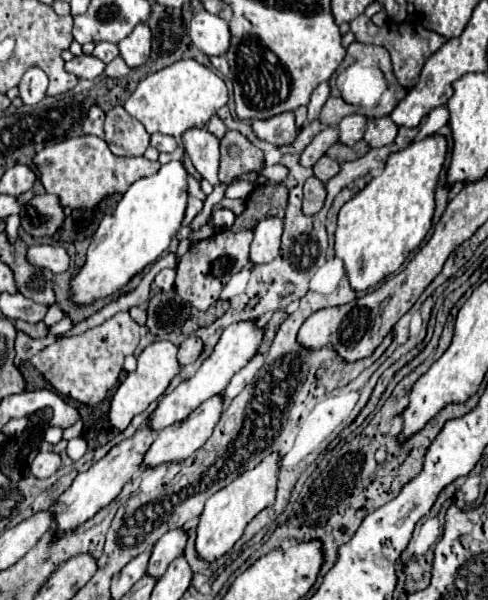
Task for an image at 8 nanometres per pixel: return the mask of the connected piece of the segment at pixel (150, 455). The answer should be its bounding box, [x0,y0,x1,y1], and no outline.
[144,395,224,469]

